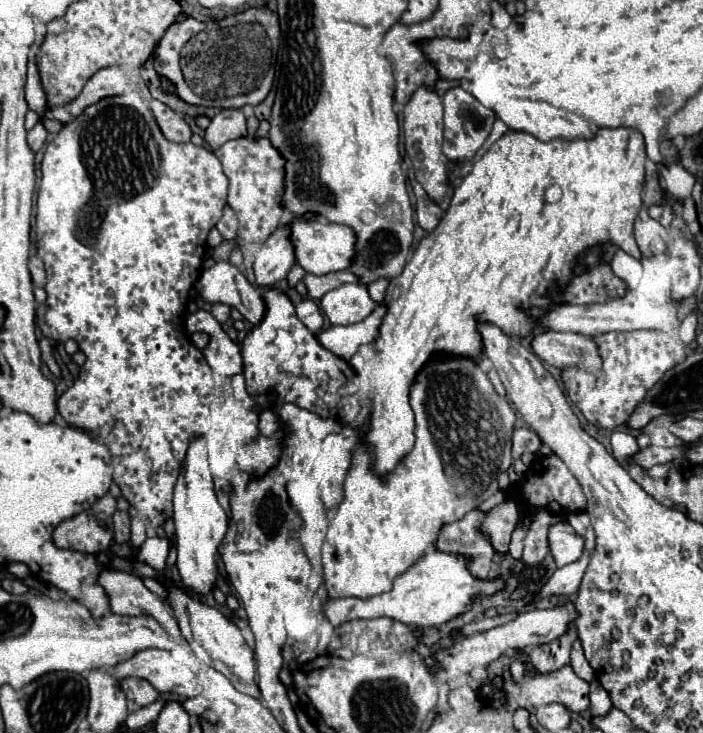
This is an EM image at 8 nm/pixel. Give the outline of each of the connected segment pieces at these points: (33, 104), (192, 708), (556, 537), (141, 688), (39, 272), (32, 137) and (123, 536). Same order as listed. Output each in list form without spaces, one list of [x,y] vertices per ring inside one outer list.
[[[34,61],[27,64],[27,77],[24,87],[25,99],[29,109],[36,111],[38,115],[42,115],[46,111],[46,95],[42,93],[42,83],[38,77],[38,68]]]
[[[198,695],[198,697],[192,697],[192,699],[184,699],[182,707],[188,711],[190,717],[200,717],[208,709],[208,701],[202,695]]]
[[[558,523],[552,525],[548,531],[548,543],[550,543],[550,553],[556,561],[556,567],[564,567],[572,561],[576,561],[582,555],[584,549],[584,539],[572,531],[570,523]]]
[[[128,679],[122,681],[122,689],[126,693],[126,697],[136,703],[138,707],[146,707],[150,703],[154,703],[158,699],[158,693],[152,685],[148,685],[148,681],[136,681],[136,679]]]
[[[30,257],[30,273],[32,273],[32,283],[36,287],[44,287],[46,283],[46,271],[44,271],[44,263],[40,261],[40,257]]]
[[[38,121],[36,127],[32,131],[28,131],[28,145],[32,147],[32,151],[38,151],[46,143],[46,137],[48,137],[48,131],[46,131],[44,123]]]
[[[126,511],[114,513],[114,541],[126,543],[130,539],[130,515]]]

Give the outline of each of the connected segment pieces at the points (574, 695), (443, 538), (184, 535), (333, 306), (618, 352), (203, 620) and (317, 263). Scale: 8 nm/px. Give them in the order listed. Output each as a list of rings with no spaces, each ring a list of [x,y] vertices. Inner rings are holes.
[[[570,665],[548,675],[534,675],[522,683],[522,693],[534,707],[546,703],[562,703],[574,713],[588,709],[588,683],[582,681]]]
[[[476,509],[476,511],[468,513],[466,517],[462,517],[460,521],[450,523],[450,525],[444,525],[444,529],[438,535],[436,547],[440,551],[444,551],[444,553],[468,553],[468,557],[472,557],[472,573],[476,573],[476,577],[488,577],[492,573],[510,575],[512,573],[512,567],[516,565],[516,561],[512,559],[510,553],[498,553],[490,545],[490,539],[480,531],[480,525],[482,525],[484,517],[486,517],[486,513],[480,511],[480,509]]]
[[[202,437],[192,439],[174,489],[174,525],[176,525],[176,549],[178,549],[176,567],[180,579],[184,587],[192,589],[194,593],[206,595],[212,591],[216,583],[216,575],[218,575],[216,553],[228,531],[228,517],[216,501],[212,475],[208,471],[206,441]]]
[[[342,285],[338,289],[332,289],[320,299],[319,304],[332,325],[360,323],[378,305],[368,295],[366,285]]]
[[[632,331],[632,333],[606,333],[596,339],[600,345],[600,357],[604,357],[604,369],[600,377],[584,373],[582,369],[564,369],[562,381],[572,403],[584,413],[584,417],[606,429],[616,429],[624,425],[634,413],[636,405],[644,401],[646,391],[664,377],[668,369],[682,363],[686,355],[684,343],[678,339],[654,333],[654,331]]]
[[[164,581],[170,595],[166,599],[166,603],[172,607],[174,615],[178,617],[178,625],[180,631],[184,635],[184,639],[190,643],[192,651],[210,667],[214,667],[216,671],[220,671],[222,675],[226,675],[230,679],[230,683],[240,691],[246,693],[250,697],[260,699],[260,689],[256,685],[256,659],[254,659],[254,651],[252,647],[246,643],[246,639],[242,637],[240,629],[226,619],[218,609],[208,607],[200,601],[194,601],[190,595],[186,595],[182,589],[172,587],[168,581]]]
[[[292,221],[292,243],[296,251],[296,261],[312,275],[326,275],[334,271],[344,271],[352,265],[356,253],[356,233],[346,225],[322,223],[322,221]]]

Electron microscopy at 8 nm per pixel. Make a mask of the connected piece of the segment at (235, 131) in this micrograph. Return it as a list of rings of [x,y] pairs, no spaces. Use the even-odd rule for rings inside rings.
[[[222,109],[212,117],[204,139],[210,145],[210,149],[218,149],[220,145],[224,145],[224,141],[244,137],[244,133],[246,133],[244,113],[240,109]]]

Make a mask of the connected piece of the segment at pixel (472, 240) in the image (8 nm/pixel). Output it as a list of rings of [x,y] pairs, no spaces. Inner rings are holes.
[[[620,127],[620,129],[598,129],[596,131],[596,137],[592,139],[592,141],[550,141],[550,143],[542,143],[542,141],[536,141],[536,137],[532,137],[530,133],[516,133],[516,131],[508,131],[502,139],[498,139],[480,159],[478,159],[478,163],[474,163],[474,167],[472,167],[472,171],[456,185],[456,189],[454,189],[454,197],[452,197],[452,201],[450,201],[450,207],[448,207],[448,211],[444,213],[444,217],[440,219],[440,223],[438,223],[438,227],[428,235],[428,237],[424,237],[422,241],[420,241],[420,245],[418,245],[418,249],[414,251],[414,255],[412,255],[412,259],[406,263],[406,267],[404,267],[404,271],[402,271],[402,275],[398,275],[390,280],[389,285],[395,285],[393,290],[391,291],[391,303],[390,303],[390,293],[386,293],[386,297],[384,297],[384,301],[382,301],[382,305],[386,307],[386,315],[384,315],[384,319],[382,319],[382,323],[380,323],[380,329],[378,329],[378,333],[380,333],[380,337],[376,337],[372,343],[370,343],[370,353],[372,355],[368,355],[368,361],[366,361],[366,373],[359,373],[359,367],[352,367],[352,371],[354,371],[354,383],[356,383],[356,387],[358,387],[358,401],[360,401],[360,415],[358,415],[358,419],[354,421],[354,423],[342,423],[342,421],[338,421],[341,425],[341,429],[337,429],[336,432],[328,433],[324,439],[322,439],[322,443],[318,443],[318,445],[304,445],[296,435],[294,435],[294,431],[290,429],[290,425],[286,425],[286,429],[282,429],[284,431],[284,441],[286,441],[286,435],[292,435],[292,469],[294,469],[294,479],[290,479],[290,481],[314,481],[316,485],[320,485],[320,491],[322,491],[322,501],[324,501],[324,507],[326,509],[332,509],[332,507],[336,507],[336,505],[340,505],[342,503],[342,497],[344,497],[344,489],[342,489],[342,485],[344,485],[344,479],[346,479],[346,473],[348,473],[348,469],[350,469],[350,463],[352,463],[352,451],[354,449],[358,449],[358,447],[362,447],[362,445],[366,445],[368,447],[368,451],[370,451],[370,455],[372,455],[372,471],[376,473],[376,475],[380,475],[380,477],[386,477],[388,473],[392,473],[398,465],[400,465],[400,461],[412,451],[412,447],[414,447],[414,441],[416,441],[416,437],[414,437],[414,413],[412,413],[412,407],[410,407],[410,385],[414,383],[414,379],[416,379],[416,375],[418,375],[418,371],[424,367],[424,363],[432,357],[432,355],[450,355],[450,357],[468,357],[468,359],[472,359],[474,363],[480,363],[482,361],[482,357],[480,357],[480,353],[482,353],[482,335],[476,331],[476,323],[492,323],[492,325],[496,325],[496,327],[500,327],[506,335],[514,335],[514,337],[528,337],[528,335],[532,335],[534,333],[534,329],[538,329],[538,321],[528,313],[528,309],[532,309],[532,307],[538,307],[538,309],[546,309],[546,307],[552,307],[552,305],[556,305],[554,301],[552,301],[552,297],[548,297],[548,293],[552,291],[552,289],[564,289],[568,283],[570,283],[570,279],[574,277],[574,267],[578,265],[578,257],[584,257],[586,253],[588,253],[588,249],[590,247],[596,247],[596,245],[606,245],[606,243],[614,243],[614,245],[618,245],[620,249],[624,249],[626,253],[630,253],[632,257],[636,257],[636,259],[640,259],[640,249],[638,249],[638,245],[636,245],[636,241],[634,241],[634,235],[632,235],[632,227],[634,227],[634,219],[636,219],[636,215],[638,215],[638,211],[640,211],[640,207],[642,207],[642,183],[644,183],[644,163],[646,163],[646,153],[644,153],[644,137],[640,137],[640,133],[636,133],[636,129],[624,129],[624,127]],[[370,416],[370,421],[368,421],[368,431],[366,433],[360,433],[359,428],[366,422],[367,418]]]

